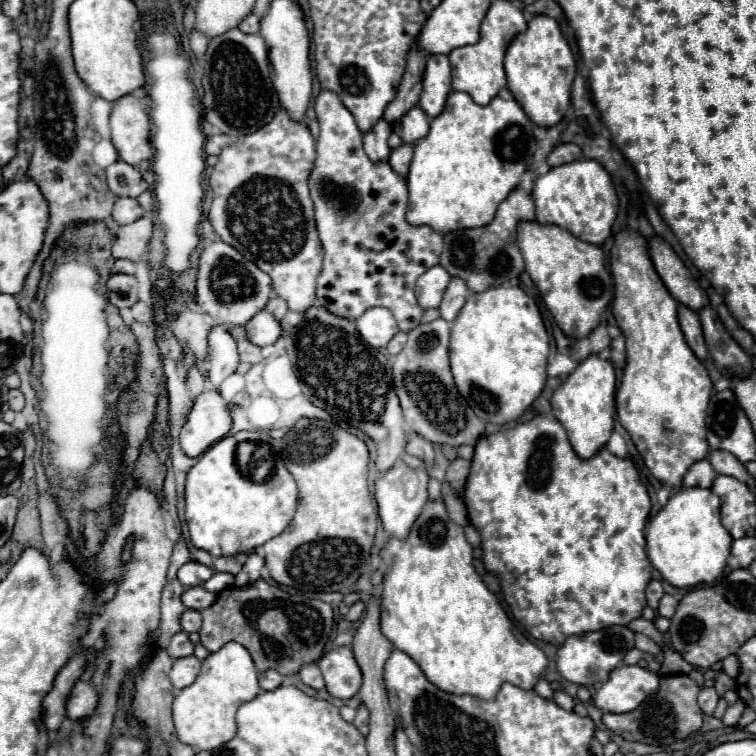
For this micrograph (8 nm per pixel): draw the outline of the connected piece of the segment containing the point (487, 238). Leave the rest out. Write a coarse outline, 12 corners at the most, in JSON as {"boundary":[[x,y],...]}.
{"boundary":[[520,187],[490,225],[444,235],[440,265],[474,293],[524,273],[516,243],[534,201]]}

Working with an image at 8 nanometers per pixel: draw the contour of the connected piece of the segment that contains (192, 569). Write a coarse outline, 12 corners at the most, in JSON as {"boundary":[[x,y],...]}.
{"boundary":[[188,561],[178,571],[184,587],[198,587],[212,575],[212,569]]}

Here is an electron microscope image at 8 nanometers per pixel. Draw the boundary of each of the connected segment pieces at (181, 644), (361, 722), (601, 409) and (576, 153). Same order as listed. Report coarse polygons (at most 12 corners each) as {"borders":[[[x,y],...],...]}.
{"borders":[[[184,631],[170,639],[168,655],[188,657],[194,645]],[[356,709],[354,725],[360,733],[368,733],[368,709]],[[590,355],[550,403],[580,459],[614,429],[616,375]],[[560,143],[548,155],[548,165],[558,167],[578,161],[582,149]]]}

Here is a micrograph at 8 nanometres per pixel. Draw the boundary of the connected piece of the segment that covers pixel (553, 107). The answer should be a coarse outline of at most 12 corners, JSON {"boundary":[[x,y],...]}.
{"boundary":[[536,15],[504,59],[508,89],[538,127],[570,107],[576,61]]}

